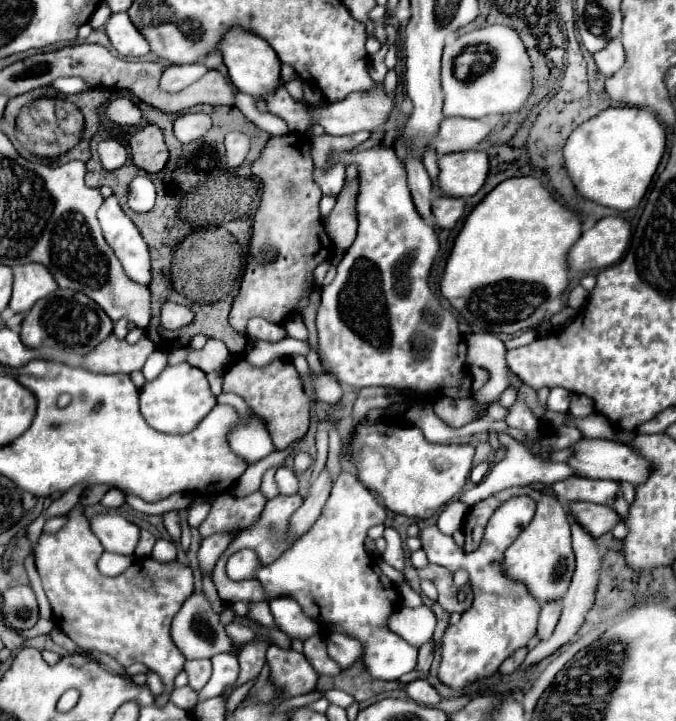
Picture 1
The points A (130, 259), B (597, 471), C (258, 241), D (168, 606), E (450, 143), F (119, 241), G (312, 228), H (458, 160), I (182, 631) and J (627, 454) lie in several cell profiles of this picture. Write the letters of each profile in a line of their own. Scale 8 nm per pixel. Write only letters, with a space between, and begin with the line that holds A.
A F
B J
C G
D
E
H
I

